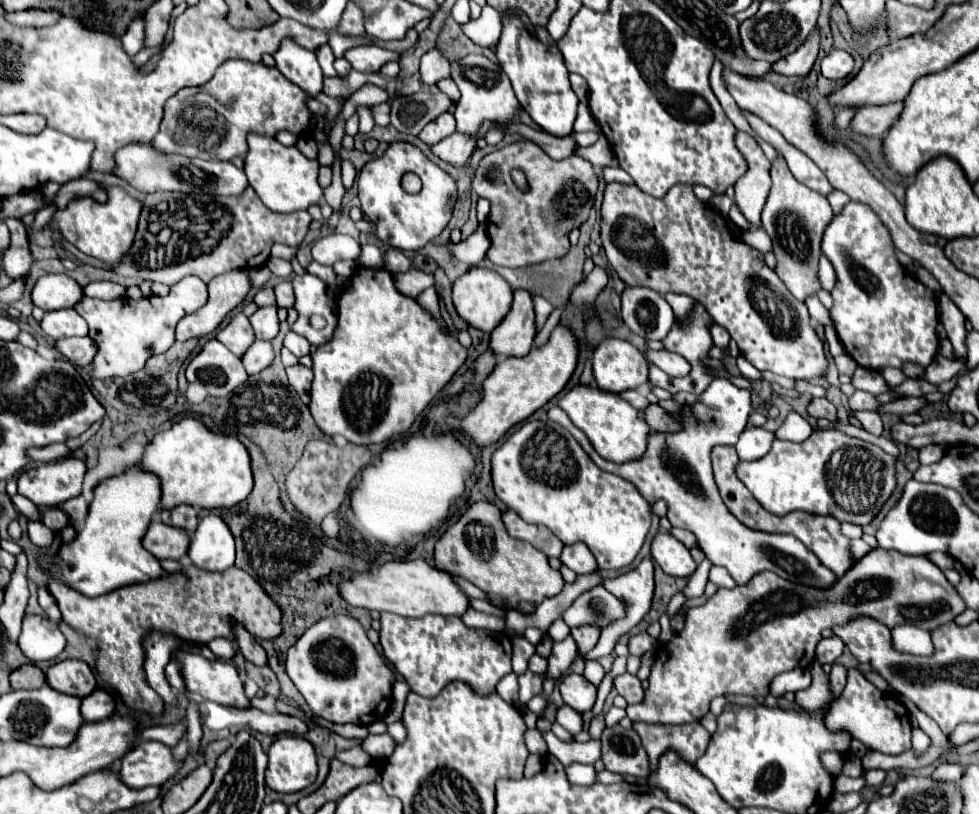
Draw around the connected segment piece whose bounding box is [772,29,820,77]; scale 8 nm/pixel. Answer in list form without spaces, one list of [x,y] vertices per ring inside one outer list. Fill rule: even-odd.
[[[814,29],[812,35],[804,41],[804,45],[800,45],[794,53],[786,55],[784,59],[778,59],[776,63],[772,63],[772,71],[786,77],[808,75],[818,55],[818,43],[820,43],[820,35],[818,35],[818,29]]]

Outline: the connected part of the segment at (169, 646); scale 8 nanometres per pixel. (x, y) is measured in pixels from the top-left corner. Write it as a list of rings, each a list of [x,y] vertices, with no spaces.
[[[170,633],[166,637],[154,635],[152,639],[148,639],[148,643],[144,643],[146,649],[148,649],[148,659],[146,659],[146,667],[144,667],[148,683],[156,693],[160,693],[164,697],[164,703],[170,703],[170,705],[174,705],[178,701],[178,697],[172,691],[170,683],[166,681],[164,667],[170,661],[170,653],[183,643]]]

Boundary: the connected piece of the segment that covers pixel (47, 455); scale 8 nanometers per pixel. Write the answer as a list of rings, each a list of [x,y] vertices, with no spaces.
[[[54,443],[48,445],[44,449],[30,449],[28,455],[32,457],[32,461],[40,461],[40,463],[48,463],[48,461],[58,461],[70,455],[70,449],[64,443]]]

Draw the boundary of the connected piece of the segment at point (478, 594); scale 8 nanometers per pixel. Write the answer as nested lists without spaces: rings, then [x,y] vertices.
[[[452,575],[454,581],[456,581],[456,584],[466,593],[467,595],[474,597],[474,598],[479,598],[479,599],[484,599],[488,601],[487,595],[485,592],[481,591],[478,587],[470,583],[469,581],[465,580],[462,577],[458,577],[455,575]]]

